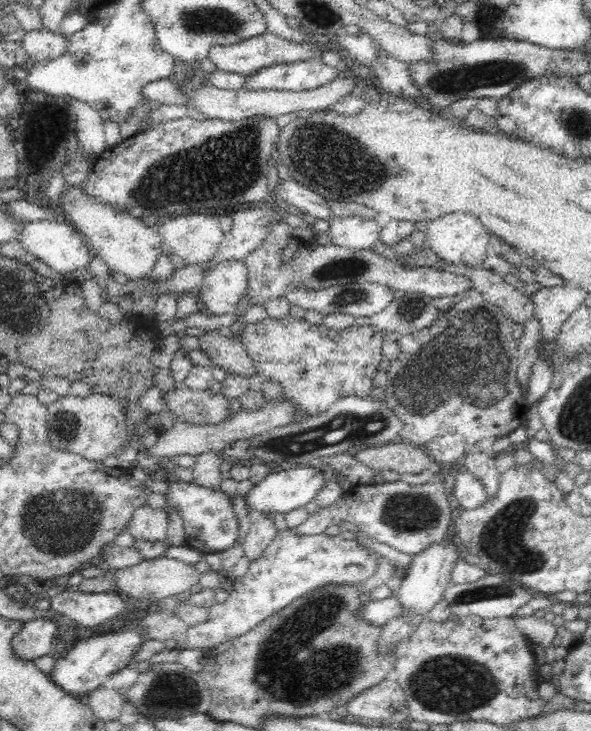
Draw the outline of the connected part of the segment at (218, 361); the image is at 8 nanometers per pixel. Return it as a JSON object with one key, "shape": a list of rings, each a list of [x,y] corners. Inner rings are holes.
{"shape":[[[210,331],[198,337],[200,351],[203,351],[210,359],[211,368],[221,367],[228,374],[254,377],[256,368],[252,358],[244,351],[240,338],[224,336],[218,331]]]}

